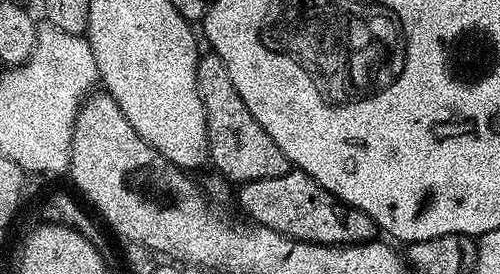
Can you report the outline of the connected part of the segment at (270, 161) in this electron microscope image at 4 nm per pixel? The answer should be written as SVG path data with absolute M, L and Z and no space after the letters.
M201 54L196 66L196 80L206 113L208 158L211 166L216 166L225 175L225 180L233 179L233 184L236 185L282 177L290 169L286 153L282 153L282 149L274 145L270 133L266 133L266 129L254 121L254 113L250 113L250 109L246 109L246 101L238 97L238 89L234 89L234 81L230 81L226 65L222 65L216 54Z

